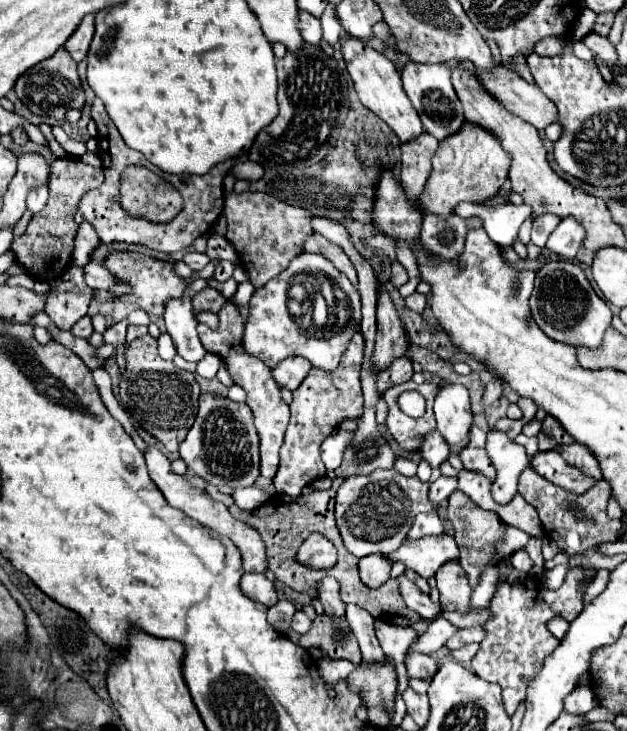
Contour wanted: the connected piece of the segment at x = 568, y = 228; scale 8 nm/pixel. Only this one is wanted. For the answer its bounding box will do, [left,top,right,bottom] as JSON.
[545,217,585,259]

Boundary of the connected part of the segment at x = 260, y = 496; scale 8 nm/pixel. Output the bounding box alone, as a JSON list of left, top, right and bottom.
[233,487,271,509]

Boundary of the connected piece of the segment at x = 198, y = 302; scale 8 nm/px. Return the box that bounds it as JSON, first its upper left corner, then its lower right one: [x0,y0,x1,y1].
[191,287,225,315]

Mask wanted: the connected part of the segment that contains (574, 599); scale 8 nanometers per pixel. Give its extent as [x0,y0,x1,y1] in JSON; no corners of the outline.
[471,569,585,715]

